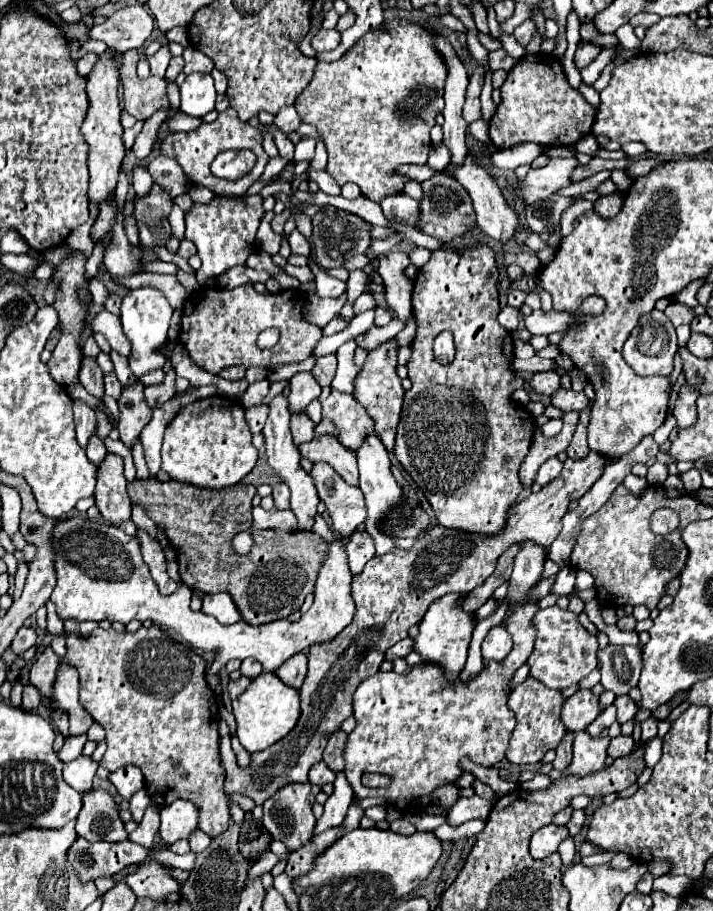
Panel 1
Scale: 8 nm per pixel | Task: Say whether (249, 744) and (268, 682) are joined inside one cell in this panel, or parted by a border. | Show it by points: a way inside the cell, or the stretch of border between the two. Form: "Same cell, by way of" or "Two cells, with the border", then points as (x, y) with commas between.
Same cell, by way of (257, 713)

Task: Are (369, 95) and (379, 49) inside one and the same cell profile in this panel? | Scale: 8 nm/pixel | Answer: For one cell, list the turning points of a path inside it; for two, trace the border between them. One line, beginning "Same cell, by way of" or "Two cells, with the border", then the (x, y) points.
Same cell, by way of (374, 73)

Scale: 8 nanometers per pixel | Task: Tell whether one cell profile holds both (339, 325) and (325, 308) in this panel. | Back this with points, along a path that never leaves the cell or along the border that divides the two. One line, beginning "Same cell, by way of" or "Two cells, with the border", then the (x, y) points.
Two cells, with the border (322, 330), (334, 317), (336, 317), (339, 314)

